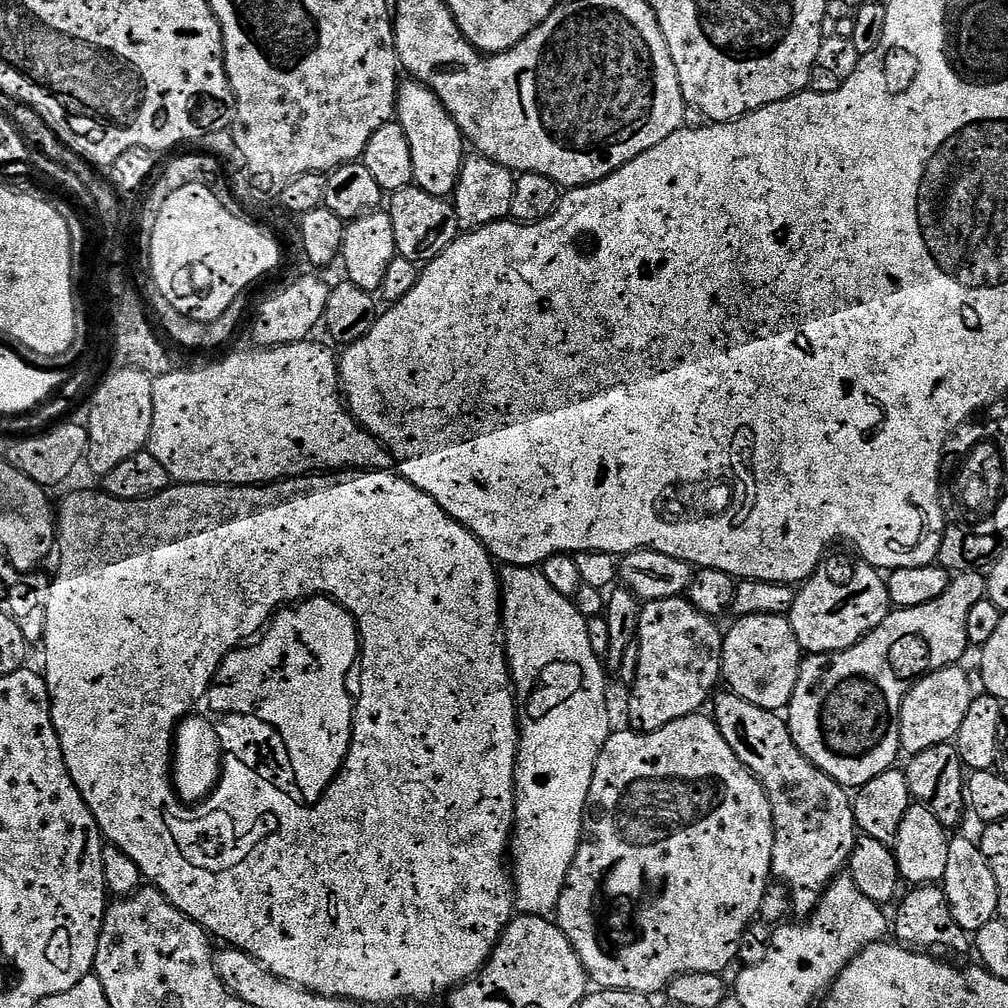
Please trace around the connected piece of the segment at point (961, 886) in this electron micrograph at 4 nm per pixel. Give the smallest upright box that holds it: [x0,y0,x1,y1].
[942,835,1000,933]

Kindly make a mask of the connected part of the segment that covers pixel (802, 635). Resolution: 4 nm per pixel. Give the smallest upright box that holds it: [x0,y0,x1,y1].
[786,556,890,654]

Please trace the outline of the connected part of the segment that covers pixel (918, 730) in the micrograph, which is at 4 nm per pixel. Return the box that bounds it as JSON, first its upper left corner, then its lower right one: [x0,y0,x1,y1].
[900,668,973,754]

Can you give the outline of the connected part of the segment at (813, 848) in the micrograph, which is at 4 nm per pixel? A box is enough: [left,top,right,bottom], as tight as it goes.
[710,690,858,918]

